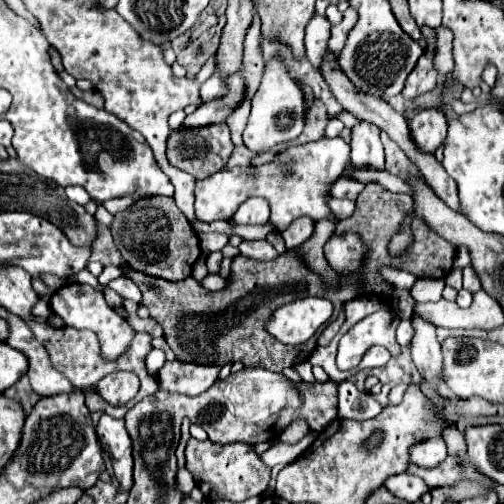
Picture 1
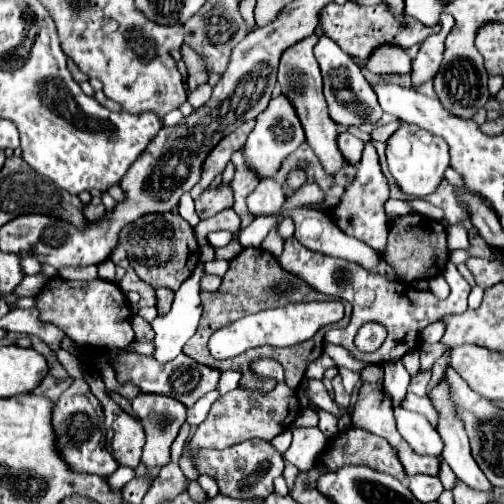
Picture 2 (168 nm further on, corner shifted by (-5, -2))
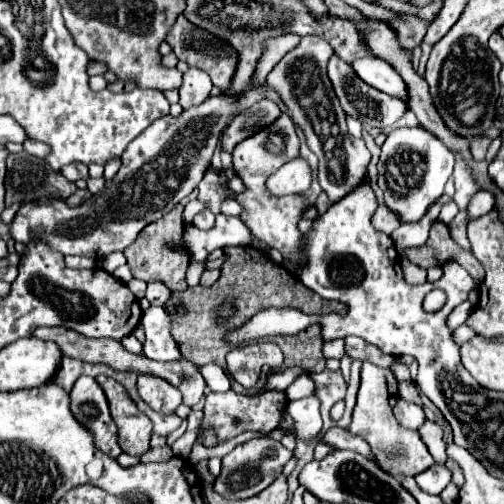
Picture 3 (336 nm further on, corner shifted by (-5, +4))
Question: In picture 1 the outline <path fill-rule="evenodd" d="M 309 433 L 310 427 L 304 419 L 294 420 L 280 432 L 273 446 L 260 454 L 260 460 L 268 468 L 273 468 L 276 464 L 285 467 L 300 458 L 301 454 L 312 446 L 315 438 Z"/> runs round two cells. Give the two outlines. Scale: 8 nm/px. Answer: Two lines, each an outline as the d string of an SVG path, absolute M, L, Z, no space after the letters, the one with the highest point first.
M296 419L280 432L280 436L278 436L275 442L285 445L297 444L309 433L310 427L306 421L304 419Z
M308 434L297 444L285 445L275 442L269 450L265 450L263 454L260 454L260 460L268 468L273 468L276 464L282 464L285 467L286 464L300 458L301 454L304 454L305 450L309 449L309 446L312 446L314 439L312 435Z

